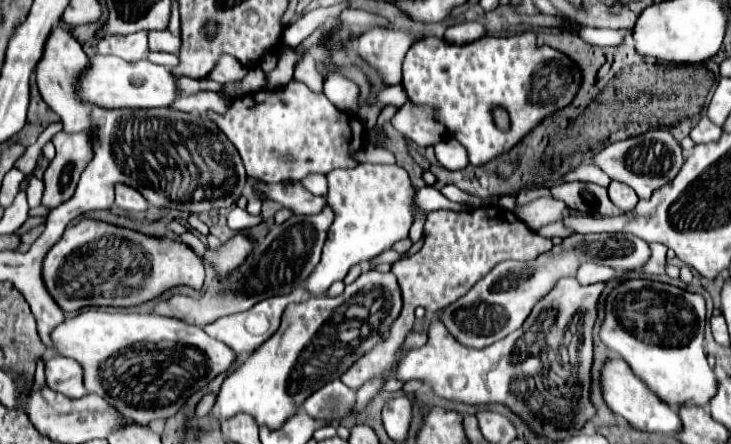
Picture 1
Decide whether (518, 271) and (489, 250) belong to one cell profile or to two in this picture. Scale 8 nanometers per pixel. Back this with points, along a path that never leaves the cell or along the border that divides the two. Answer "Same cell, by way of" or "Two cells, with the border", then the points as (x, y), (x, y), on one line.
Two cells, with the border (442, 309), (456, 302), (461, 296), (464, 296), (497, 264), (507, 260), (534, 260), (537, 256), (542, 255), (543, 252), (551, 251), (554, 245)

